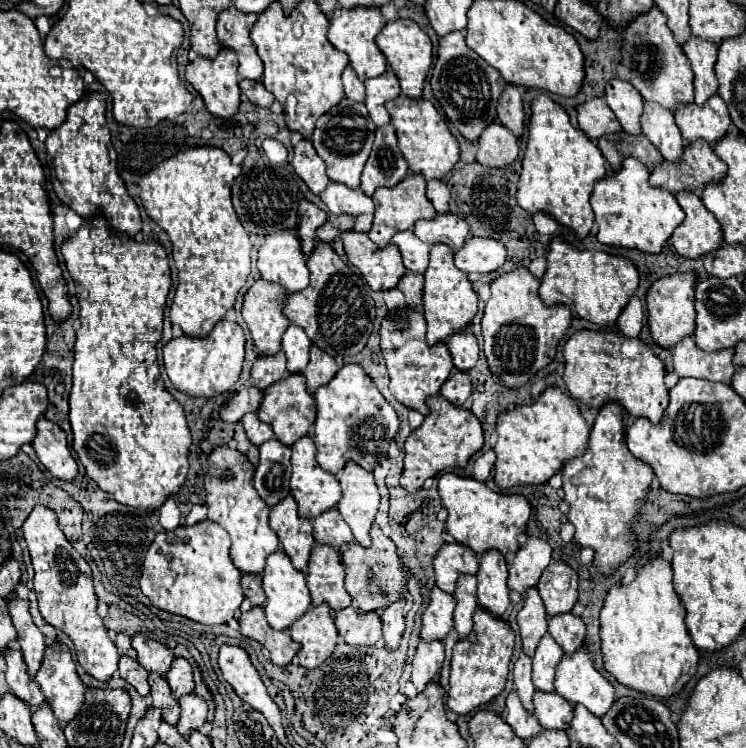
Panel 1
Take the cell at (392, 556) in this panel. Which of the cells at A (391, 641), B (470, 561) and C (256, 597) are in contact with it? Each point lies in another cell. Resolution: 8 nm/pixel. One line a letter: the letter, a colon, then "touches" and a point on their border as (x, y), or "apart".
A: touches (393, 602)
B: apart
C: apart

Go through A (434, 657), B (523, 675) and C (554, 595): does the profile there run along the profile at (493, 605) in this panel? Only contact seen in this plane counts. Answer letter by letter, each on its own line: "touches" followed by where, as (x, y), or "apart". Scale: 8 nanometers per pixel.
A: apart
B: apart
C: apart

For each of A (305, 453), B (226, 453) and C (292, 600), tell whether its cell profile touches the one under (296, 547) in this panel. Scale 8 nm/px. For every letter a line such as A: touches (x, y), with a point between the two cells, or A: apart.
A: touches (297, 509)
B: touches (273, 529)
C: touches (291, 561)

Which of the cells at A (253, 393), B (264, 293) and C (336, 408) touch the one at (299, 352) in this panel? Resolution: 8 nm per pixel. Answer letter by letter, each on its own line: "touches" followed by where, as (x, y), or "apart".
A: apart
B: touches (282, 336)
C: apart

